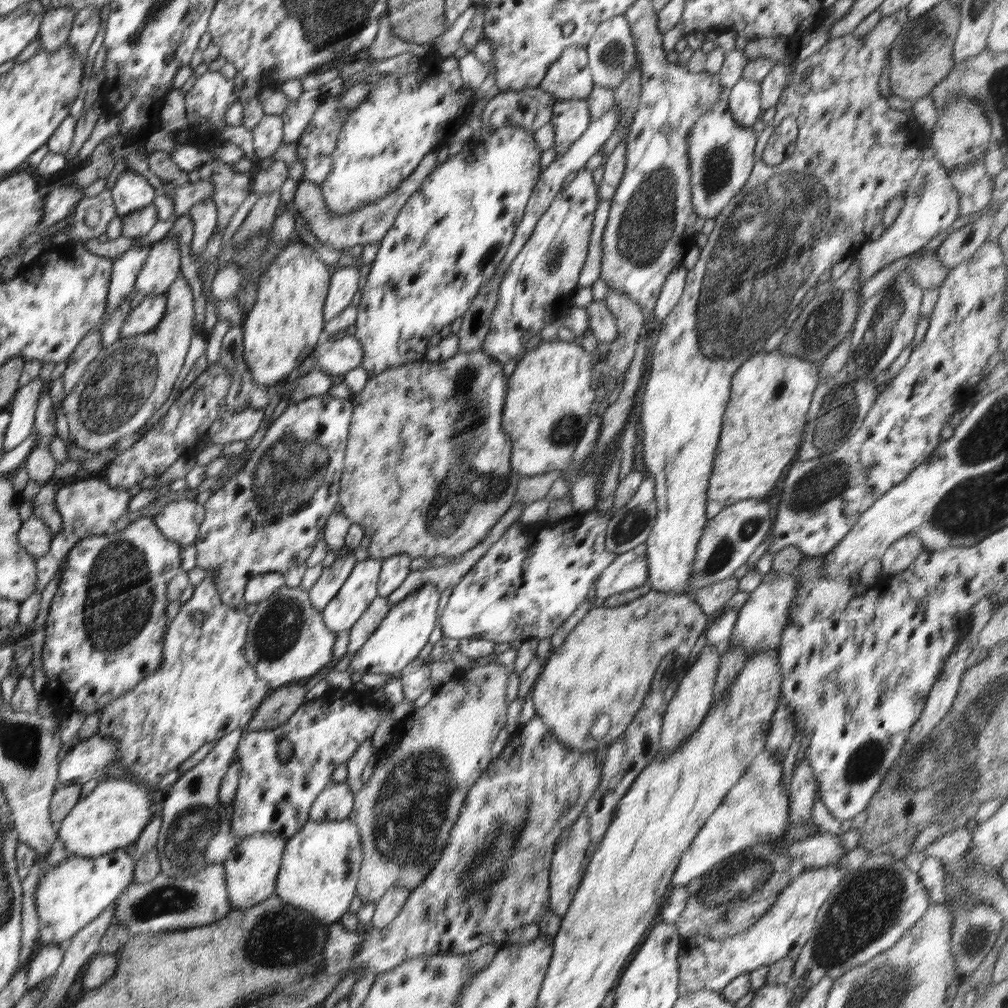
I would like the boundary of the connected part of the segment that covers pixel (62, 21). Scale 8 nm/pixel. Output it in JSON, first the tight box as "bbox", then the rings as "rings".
{"bbox":[41,6,77,52],"rings":[[[71,6],[56,8],[45,13],[41,24],[41,48],[53,52],[68,41],[69,32],[77,18],[77,10]]]}

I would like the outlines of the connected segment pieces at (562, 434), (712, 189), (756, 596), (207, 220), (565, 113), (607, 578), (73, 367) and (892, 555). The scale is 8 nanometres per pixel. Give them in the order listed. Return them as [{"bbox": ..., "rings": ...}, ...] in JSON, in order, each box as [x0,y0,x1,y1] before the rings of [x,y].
[{"bbox":[501,341,596,477],"rings":[[[542,341],[517,359],[517,365],[507,378],[506,398],[501,414],[501,427],[512,441],[510,466],[522,477],[564,470],[590,420],[595,401],[596,382],[592,369],[594,357],[579,341]]]},{"bbox":[687,88,757,218],"rings":[[[721,88],[720,102],[700,116],[688,136],[687,157],[690,158],[690,186],[693,209],[698,216],[716,218],[740,190],[755,164],[754,150],[757,142],[752,127],[736,124],[729,112],[729,89]]]},{"bbox":[729,574,798,660],"rings":[[[790,574],[783,575],[770,582],[761,582],[760,585],[750,593],[750,597],[742,609],[738,611],[738,619],[736,625],[732,629],[731,637],[729,638],[730,650],[742,650],[747,660],[756,654],[762,652],[779,652],[780,636],[786,624],[788,624],[788,616],[790,616],[790,608],[796,600],[796,588],[798,583]]]},{"bbox":[186,198,217,259],"rings":[[[211,198],[203,200],[200,204],[193,206],[186,214],[192,218],[194,223],[194,239],[190,254],[194,259],[199,258],[207,248],[208,240],[217,228],[217,208]]]},{"bbox":[550,99,591,158],"rings":[[[572,99],[554,103],[550,126],[554,129],[554,146],[557,158],[578,141],[591,124],[586,99]]]},{"bbox":[596,544,648,602],"rings":[[[647,544],[618,554],[603,571],[596,582],[598,602],[614,594],[638,588],[648,581]]]},{"bbox":[62,329,103,395],"rings":[[[92,329],[82,337],[76,352],[67,361],[67,367],[62,376],[64,394],[67,395],[74,390],[74,386],[77,386],[81,376],[85,373],[86,367],[101,352],[103,349],[101,340],[102,333],[100,329]]]},{"bbox":[882,535,923,574],"rings":[[[908,535],[898,538],[882,555],[882,574],[897,573],[908,568],[923,549],[923,542],[918,537]]]}]

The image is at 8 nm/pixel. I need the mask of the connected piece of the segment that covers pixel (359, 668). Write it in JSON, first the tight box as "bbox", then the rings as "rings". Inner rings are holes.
{"bbox":[347,583,440,676],"rings":[[[428,583],[418,591],[408,595],[398,605],[392,606],[388,615],[375,631],[368,637],[365,644],[352,656],[347,668],[348,674],[391,674],[396,676],[410,662],[414,661],[420,651],[428,644],[430,632],[436,628],[438,601],[440,593],[436,584]]]}

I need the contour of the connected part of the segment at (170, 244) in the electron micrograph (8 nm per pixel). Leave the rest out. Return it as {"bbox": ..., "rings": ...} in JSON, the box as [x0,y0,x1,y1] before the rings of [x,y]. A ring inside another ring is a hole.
{"bbox":[136,238,180,295],"rings":[[[162,238],[159,242],[152,244],[149,258],[145,261],[136,282],[136,291],[146,295],[159,295],[165,293],[170,285],[180,276],[180,250],[176,240]]]}

